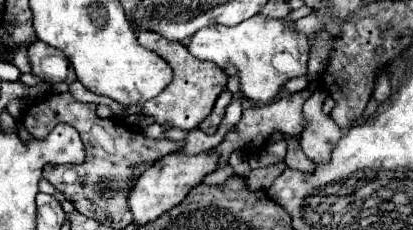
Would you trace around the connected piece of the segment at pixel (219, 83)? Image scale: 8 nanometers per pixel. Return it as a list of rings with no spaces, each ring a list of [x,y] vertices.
[[[139,32],[137,40],[143,48],[159,54],[173,68],[171,84],[159,96],[143,102],[141,114],[151,116],[157,124],[171,124],[179,130],[197,128],[209,116],[219,92],[225,88],[227,74],[213,62],[201,62],[195,56],[191,56],[181,42],[167,42],[163,36],[157,36],[155,32]]]

